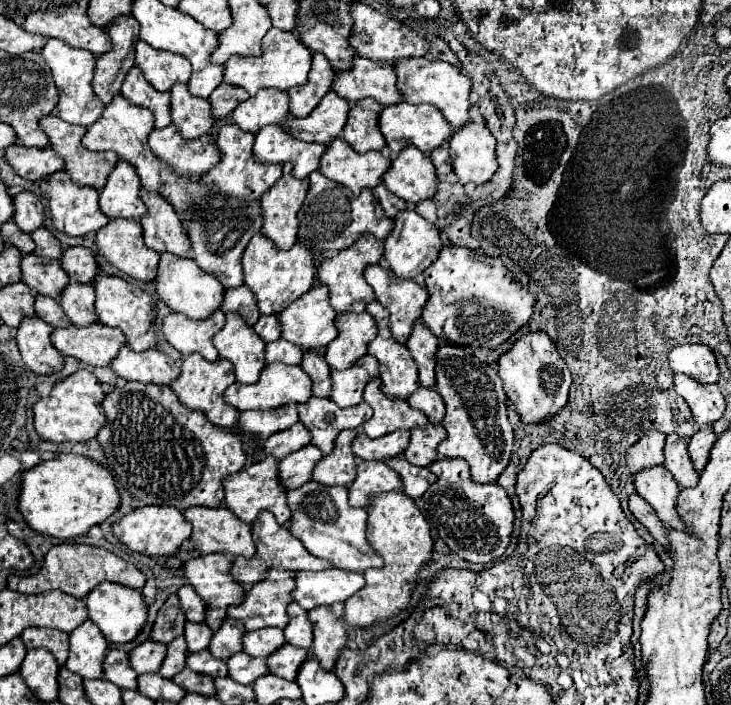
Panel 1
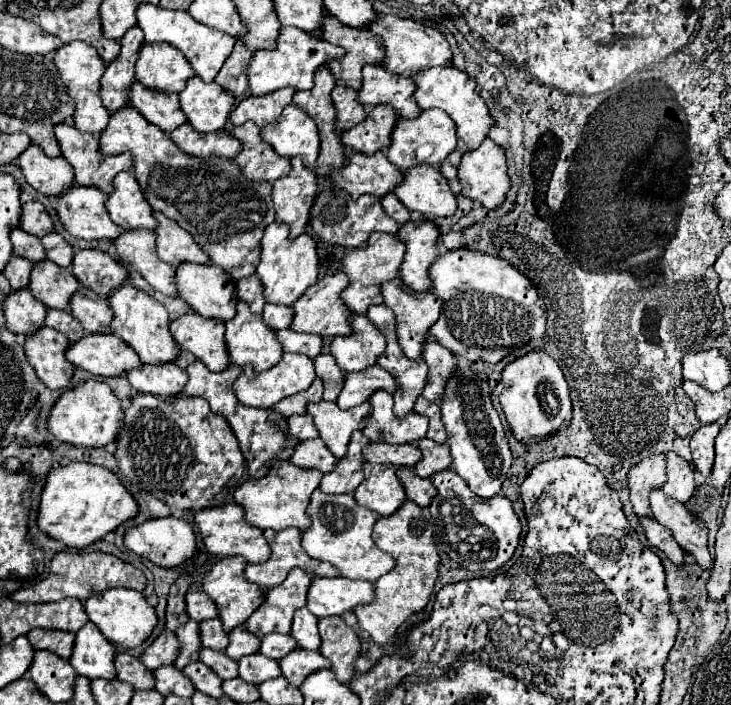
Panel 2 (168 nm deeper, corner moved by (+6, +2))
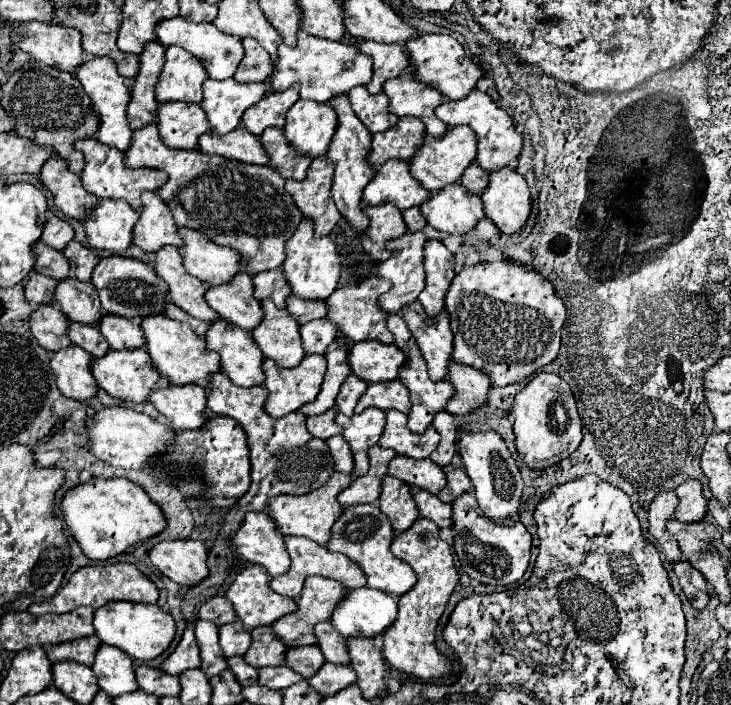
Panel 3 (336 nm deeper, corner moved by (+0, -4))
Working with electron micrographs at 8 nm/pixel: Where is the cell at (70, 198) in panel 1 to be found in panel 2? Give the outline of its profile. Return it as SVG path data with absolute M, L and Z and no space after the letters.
M71 187L57 197L59 219L73 237L79 239L117 239L121 227L115 225L105 209L107 195L97 187Z

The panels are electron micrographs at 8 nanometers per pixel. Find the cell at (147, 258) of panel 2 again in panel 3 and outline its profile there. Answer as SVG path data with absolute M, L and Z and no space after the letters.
M165 245L155 251L153 269L157 277L167 283L169 297L179 309L187 311L195 319L203 319L209 323L217 319L217 315L211 311L211 307L207 307L203 299L203 291L207 289L207 285L183 269L181 253L177 247Z

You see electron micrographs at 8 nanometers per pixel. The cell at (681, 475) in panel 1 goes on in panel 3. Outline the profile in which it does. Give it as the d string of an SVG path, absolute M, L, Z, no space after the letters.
M687 479L675 489L679 497L679 505L675 509L675 519L683 523L701 521L707 513L707 501L701 493L701 483L697 479Z

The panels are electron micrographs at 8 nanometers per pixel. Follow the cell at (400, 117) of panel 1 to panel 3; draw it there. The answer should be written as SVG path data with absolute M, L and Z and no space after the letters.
M455 125L455 127L447 127L443 137L427 135L423 145L409 159L409 169L411 169L411 175L419 183L423 183L421 187L435 193L441 187L455 183L459 175L463 175L467 165L473 163L473 159L475 159L475 133L467 125Z

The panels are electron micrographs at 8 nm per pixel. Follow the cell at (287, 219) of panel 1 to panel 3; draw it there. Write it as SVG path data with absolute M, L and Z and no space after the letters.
M313 159L303 181L285 181L285 191L291 195L303 217L313 221L317 237L329 235L341 217L329 195L331 179L331 163L327 163L327 159Z

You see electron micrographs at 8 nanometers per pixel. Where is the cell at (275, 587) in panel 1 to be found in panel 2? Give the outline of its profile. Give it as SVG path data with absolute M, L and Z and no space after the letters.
M293 569L289 577L273 587L265 603L249 617L245 623L251 633L257 637L269 635L269 633L281 633L289 635L291 633L291 623L293 623L293 613L301 607L305 607L307 601L307 589L313 581L313 575L305 569Z

